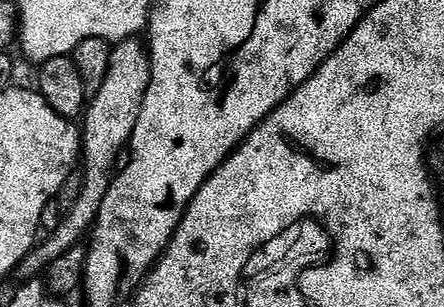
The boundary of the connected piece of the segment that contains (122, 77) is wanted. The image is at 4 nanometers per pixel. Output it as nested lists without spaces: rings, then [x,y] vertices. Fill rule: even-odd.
[[[131,38],[117,41],[113,45],[104,86],[100,86],[100,90],[89,101],[84,113],[86,125],[83,123],[80,128],[80,198],[76,198],[76,206],[69,208],[63,215],[66,217],[55,226],[54,233],[46,241],[43,239],[19,264],[19,277],[34,278],[45,273],[46,267],[56,262],[60,254],[79,247],[91,235],[94,224],[98,221],[100,206],[104,206],[104,198],[108,198],[110,183],[114,181],[119,167],[118,155],[127,151],[136,130],[136,118],[140,118],[140,106],[144,106],[144,94],[150,81],[150,54],[147,45],[140,41],[141,39]]]

